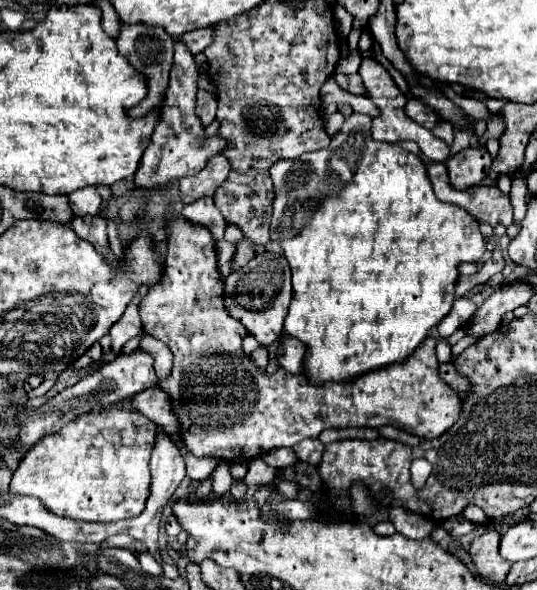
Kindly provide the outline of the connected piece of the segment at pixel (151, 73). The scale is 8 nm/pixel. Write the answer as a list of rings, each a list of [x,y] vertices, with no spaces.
[[[120,22],[120,32],[116,36],[116,44],[118,44],[120,54],[124,54],[128,58],[128,62],[148,78],[148,84],[150,84],[148,96],[144,98],[144,102],[140,106],[132,108],[130,114],[132,116],[148,114],[148,110],[154,110],[160,106],[162,94],[168,86],[168,72],[170,72],[170,62],[174,56],[174,38],[160,26],[144,26],[140,22],[138,24]]]

